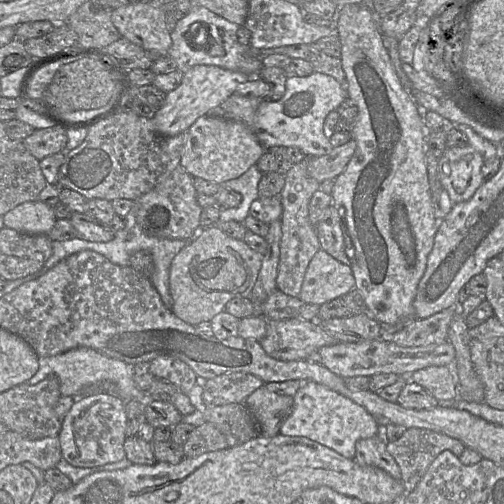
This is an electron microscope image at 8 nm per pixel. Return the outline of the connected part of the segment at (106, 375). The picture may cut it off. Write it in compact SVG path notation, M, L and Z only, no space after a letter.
M87 347L75 348L54 356L38 357L38 361L37 373L26 382L29 385L38 384L49 375L56 375L59 378L61 394L79 398L82 397L85 387L101 381L110 381L117 386L117 394L111 395L118 396L125 404L130 401L138 401L147 406L155 401L148 391L137 388L134 381L135 365L110 358L94 349Z

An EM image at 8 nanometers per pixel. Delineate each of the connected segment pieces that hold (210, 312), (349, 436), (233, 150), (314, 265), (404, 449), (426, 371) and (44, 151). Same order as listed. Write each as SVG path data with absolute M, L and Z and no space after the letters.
M215 226L200 230L171 263L170 293L173 298L173 313L186 323L196 326L201 322L211 321L215 315L224 311L231 299L250 299L262 261L263 255L244 240L234 239Z
M313 381L303 384L293 396L293 410L280 428L285 436L302 436L354 459L356 442L380 433L380 426L365 408L349 398Z
M215 116L198 118L186 132L180 165L194 178L222 184L243 175L256 165L266 148L245 124Z
M319 249L308 265L299 298L305 304L321 306L354 288L351 268Z
M408 428L399 439L386 443L387 452L401 470L401 482L406 493L415 489L441 452L448 450L460 457L465 448L455 438L422 428Z
M429 366L409 375L409 380L427 389L440 403L453 402L457 396L455 373L447 366Z
M56 125L35 130L23 140L25 148L39 161L47 156L63 152L67 142L67 130Z

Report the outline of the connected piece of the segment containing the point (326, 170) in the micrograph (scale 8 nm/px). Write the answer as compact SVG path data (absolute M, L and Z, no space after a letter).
M351 138L345 144L333 148L329 154L320 157L308 157L308 173L319 183L335 180L346 168L356 151L357 143Z

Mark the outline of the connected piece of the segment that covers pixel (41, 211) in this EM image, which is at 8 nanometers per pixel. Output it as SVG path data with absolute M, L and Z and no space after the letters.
M35 200L25 202L3 216L4 227L28 234L46 234L57 218L54 207Z

